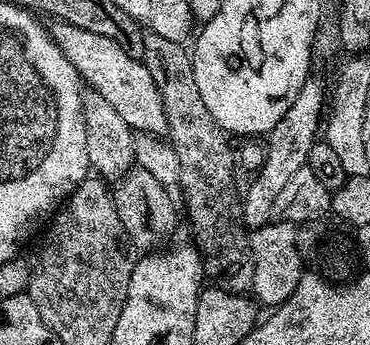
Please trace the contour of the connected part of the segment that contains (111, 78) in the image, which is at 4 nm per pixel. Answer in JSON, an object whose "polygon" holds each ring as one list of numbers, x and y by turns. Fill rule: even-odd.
{"polygon":[[53,23,50,28,52,41,70,58,70,62,80,75,81,81,91,91,102,94,114,110,118,110,122,122,126,122,137,133,149,137,163,137,168,131,166,110,162,110,162,94,158,94,158,86,154,86,154,78,150,78,150,70,146,70,143,59,135,60,114,42,114,38,105,38,102,34,90,34,90,30,82,30,82,26]]}

